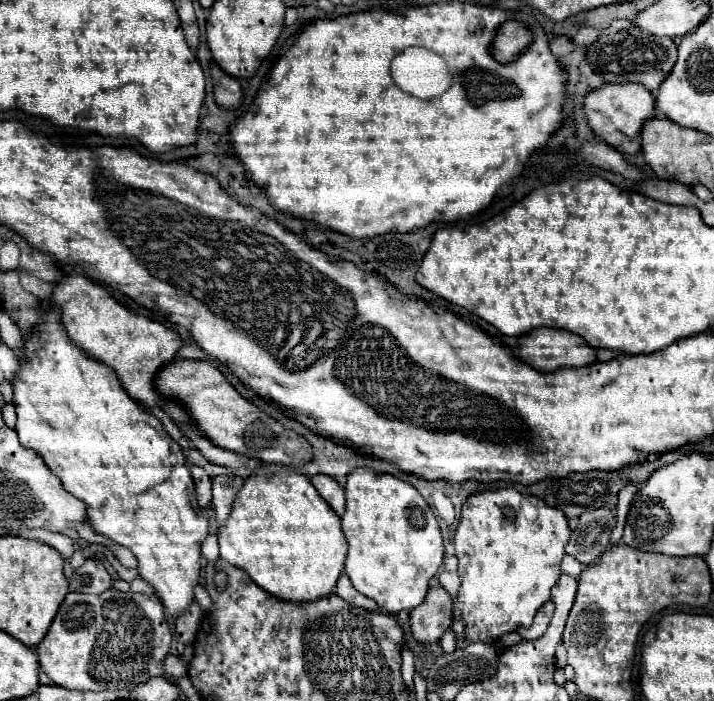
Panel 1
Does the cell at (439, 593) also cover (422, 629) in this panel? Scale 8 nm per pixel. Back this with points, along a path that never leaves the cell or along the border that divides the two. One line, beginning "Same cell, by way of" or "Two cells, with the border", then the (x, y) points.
Same cell, by way of (415, 621)

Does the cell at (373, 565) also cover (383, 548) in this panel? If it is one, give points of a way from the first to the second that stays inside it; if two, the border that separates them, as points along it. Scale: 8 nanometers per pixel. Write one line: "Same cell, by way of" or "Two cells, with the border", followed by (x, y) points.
Same cell, by way of (376, 556)

